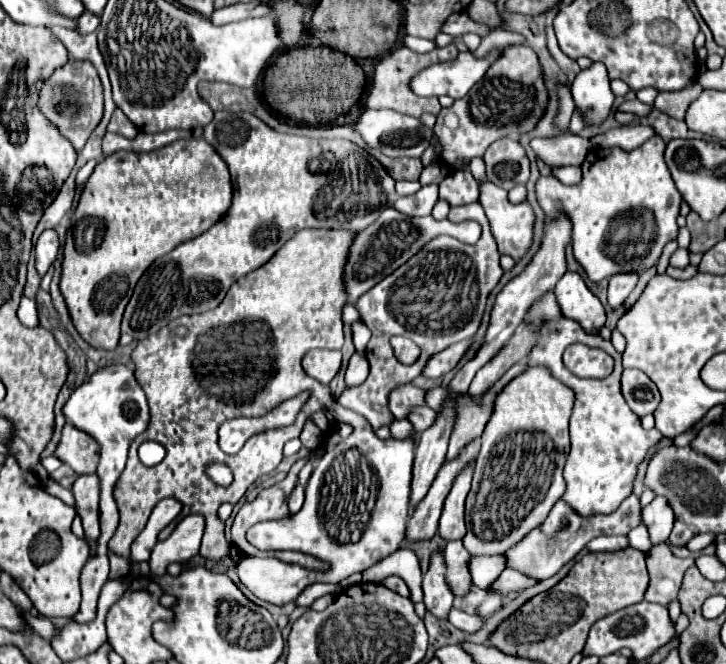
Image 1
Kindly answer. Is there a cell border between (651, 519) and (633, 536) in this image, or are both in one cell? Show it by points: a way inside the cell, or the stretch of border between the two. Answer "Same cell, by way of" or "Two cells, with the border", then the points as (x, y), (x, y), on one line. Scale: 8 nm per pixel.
Two cells, with the border (641, 524), (644, 525), (644, 527), (646, 527), (646, 529), (648, 530), (649, 540), (653, 546)

